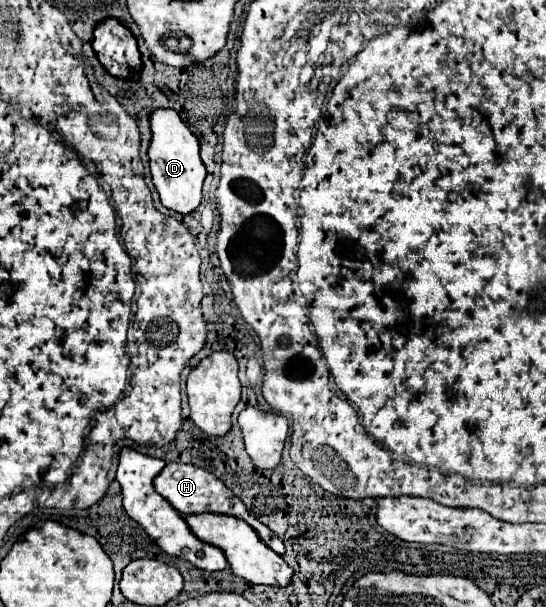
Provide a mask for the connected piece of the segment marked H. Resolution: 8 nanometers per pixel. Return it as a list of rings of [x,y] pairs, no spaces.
[[[167,463],[165,469],[163,469],[163,473],[159,473],[159,475],[155,477],[153,485],[155,485],[155,491],[157,491],[161,497],[165,497],[165,499],[171,503],[171,507],[175,507],[181,515],[193,515],[193,513],[223,513],[223,515],[233,515],[233,517],[243,519],[245,523],[249,523],[249,525],[257,531],[257,535],[261,537],[261,541],[263,541],[265,545],[269,545],[275,553],[279,553],[279,555],[285,553],[283,541],[281,541],[267,525],[263,525],[257,517],[253,517],[253,515],[245,509],[243,501],[241,501],[237,495],[233,495],[233,491],[227,489],[227,487],[225,487],[215,475],[211,475],[209,471],[205,471],[205,469],[201,469],[201,467],[195,467],[195,465],[185,465],[185,463]]]

